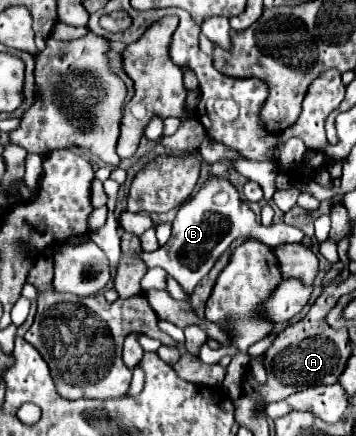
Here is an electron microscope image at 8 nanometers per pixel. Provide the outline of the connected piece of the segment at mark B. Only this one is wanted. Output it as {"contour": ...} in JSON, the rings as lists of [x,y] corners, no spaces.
{"contour":[[[210,178],[196,196],[188,198],[176,214],[176,220],[172,224],[172,238],[168,240],[166,246],[158,248],[156,252],[142,254],[142,260],[146,262],[148,268],[160,266],[168,274],[172,274],[182,290],[192,296],[196,284],[210,272],[218,256],[232,244],[234,238],[238,236],[252,236],[258,238],[260,242],[268,246],[280,246],[280,244],[294,244],[304,238],[302,230],[288,226],[288,224],[272,224],[272,226],[262,226],[254,220],[254,212],[240,200],[240,194],[236,188],[222,180],[222,178]]]}

